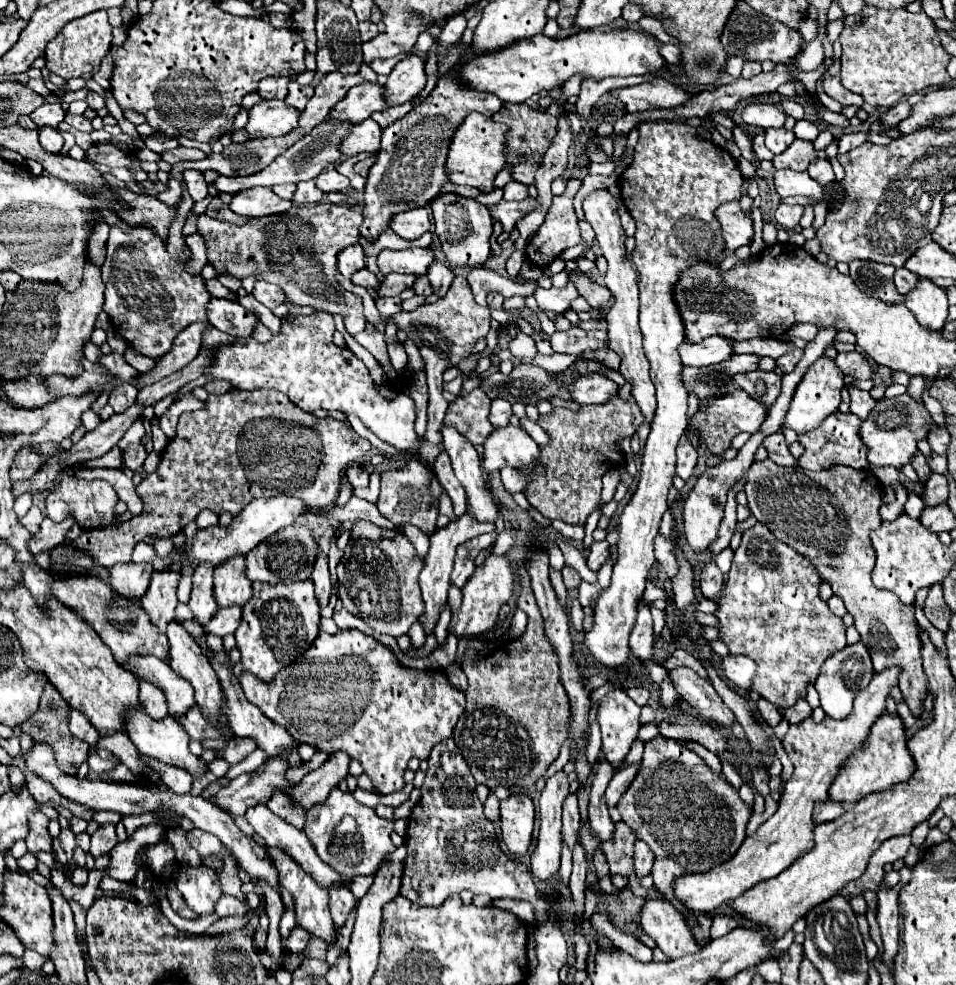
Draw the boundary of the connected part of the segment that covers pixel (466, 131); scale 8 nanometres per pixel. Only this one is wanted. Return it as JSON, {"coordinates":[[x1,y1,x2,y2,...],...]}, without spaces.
{"coordinates":[[472,111,452,137,446,161,448,179,454,185,468,185,490,193,494,177,506,167,506,131,504,123,496,123,492,117]]}

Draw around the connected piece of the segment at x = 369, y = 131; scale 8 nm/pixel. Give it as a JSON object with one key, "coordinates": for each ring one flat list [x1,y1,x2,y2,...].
{"coordinates":[[364,119,362,123,354,125,350,135,342,141,340,151,344,155,378,153,378,149,380,149,380,135,382,135,382,127,374,119]]}

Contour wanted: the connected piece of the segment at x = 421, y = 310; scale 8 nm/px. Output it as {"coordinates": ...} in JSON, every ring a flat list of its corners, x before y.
{"coordinates":[[338,275,338,281,342,283,344,289,356,293,362,297,364,301,364,311,366,311,366,319,372,323,372,325,378,325,380,321,394,321,398,325,400,331,404,331,408,335,408,339,412,339,416,343,416,347,420,349,420,355,426,363,426,377,428,377,428,393,430,393,430,403,428,403,428,429,426,429,426,443,422,445,420,453,418,453,418,459,422,459,422,463,426,465,432,465,436,455,442,451,442,433,440,433,440,427,442,427,442,419,444,419,444,411,448,407,448,401,442,397,442,371,452,367,452,365,460,365,462,359,466,359,476,343,480,339,484,339,490,331,490,311,488,307,480,307,474,297,472,297,472,291,470,291,470,285,466,281,466,277,458,275,454,279,454,283,450,285,450,291,438,299,436,303,426,303,426,305,420,305,418,309,414,311,400,311,398,315,392,315,392,317,384,317,380,315,380,311,376,309,370,293,364,289,364,287,358,287,352,285,352,281,344,279,342,275]]}

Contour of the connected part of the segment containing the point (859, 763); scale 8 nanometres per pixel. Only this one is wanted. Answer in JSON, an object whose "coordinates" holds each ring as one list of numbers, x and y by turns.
{"coordinates":[[884,713,872,727,868,743,864,743,862,749,854,753,854,757,840,769,840,775,836,777,834,785,830,787,830,799,842,805,852,805,864,799,866,795,886,791,894,783,908,781,912,773,916,771,914,759,908,753,906,747,906,735,904,735,904,725,898,715]]}

